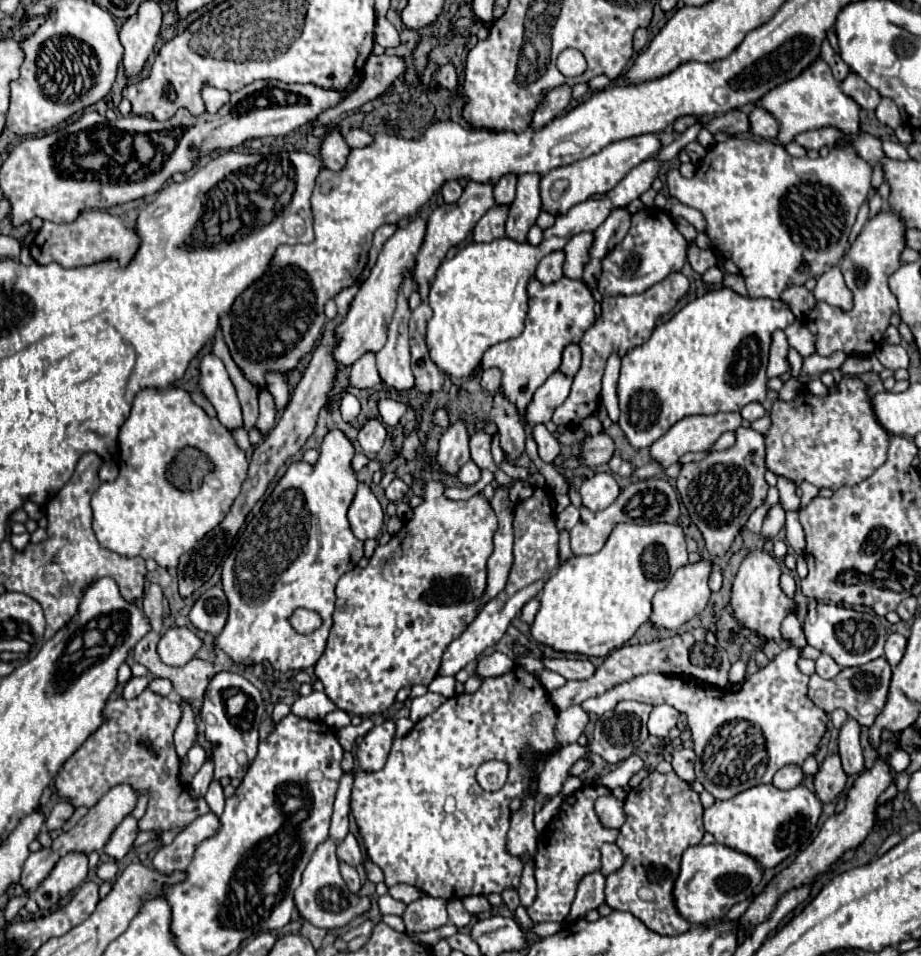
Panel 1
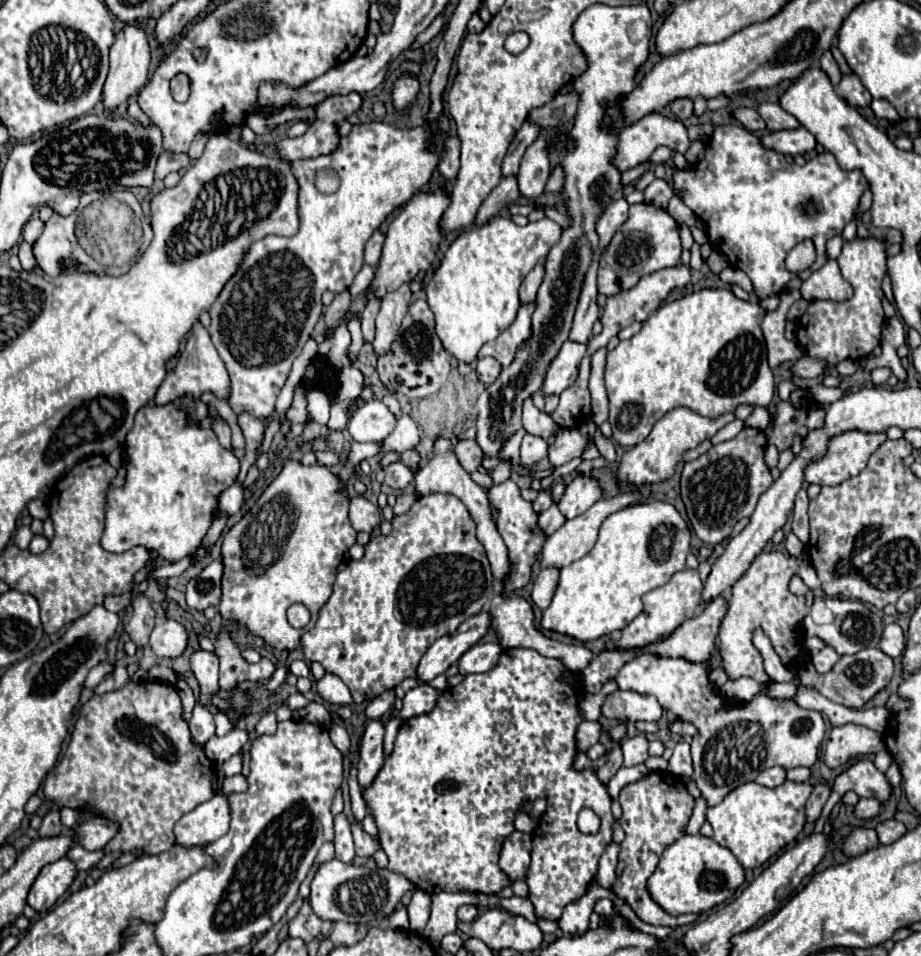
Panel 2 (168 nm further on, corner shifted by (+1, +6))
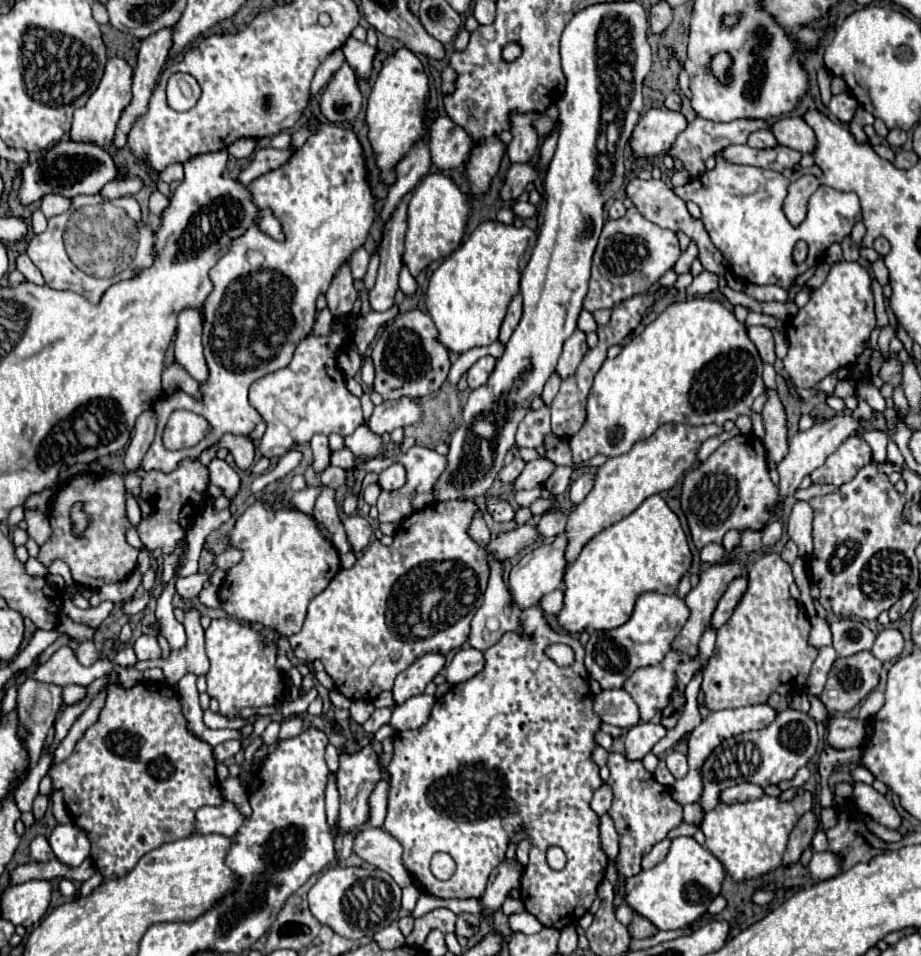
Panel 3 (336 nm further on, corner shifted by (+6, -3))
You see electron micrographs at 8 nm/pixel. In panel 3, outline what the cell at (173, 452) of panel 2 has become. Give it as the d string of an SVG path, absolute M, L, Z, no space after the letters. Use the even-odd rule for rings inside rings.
M183 458L183 462L179 462L179 466L173 472L143 470L143 466L139 466L135 474L141 478L141 494L137 496L141 522L137 526L137 534L149 552L161 550L161 558L163 558L161 581L165 588L181 560L177 548L185 544L187 528L205 504L207 486L209 486L209 468L203 466L199 458Z

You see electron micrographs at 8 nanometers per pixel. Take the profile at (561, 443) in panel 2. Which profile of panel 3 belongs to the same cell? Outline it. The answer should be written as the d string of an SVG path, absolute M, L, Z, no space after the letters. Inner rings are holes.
M543 456L543 458L537 458L533 462L527 462L525 470L521 472L521 476L515 480L515 490L519 488L535 488L535 486L543 486L549 476L555 472L555 464Z

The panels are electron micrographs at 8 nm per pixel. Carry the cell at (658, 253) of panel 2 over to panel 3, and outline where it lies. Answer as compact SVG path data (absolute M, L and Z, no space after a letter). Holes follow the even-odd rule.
M629 208L619 220L607 220L593 256L593 270L585 308L595 312L599 308L613 308L621 300L647 292L659 278L675 266L679 258L679 242L673 230L663 230L657 224L645 220L637 208Z

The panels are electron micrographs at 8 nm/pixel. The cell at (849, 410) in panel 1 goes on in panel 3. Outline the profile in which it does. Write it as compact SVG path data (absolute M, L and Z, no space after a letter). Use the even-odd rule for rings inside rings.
M851 436L839 446L839 450L835 450L827 458L827 462L821 468L817 468L811 474L811 480L813 480L813 484L841 486L841 484L849 482L851 478L855 478L855 474L867 462L871 462L869 444L859 436Z

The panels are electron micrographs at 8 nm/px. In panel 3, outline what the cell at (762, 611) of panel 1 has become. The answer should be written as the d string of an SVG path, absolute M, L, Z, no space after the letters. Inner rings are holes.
M765 554L751 564L749 586L739 600L727 628L717 630L717 644L703 672L703 692L709 710L741 708L767 702L771 692L797 694L805 690L809 668L817 650L807 644L809 618L789 596L791 566L779 554Z

